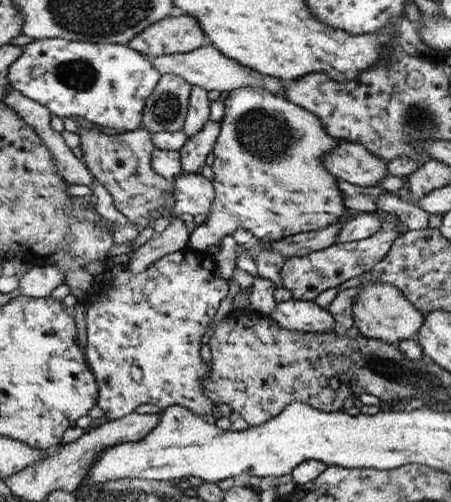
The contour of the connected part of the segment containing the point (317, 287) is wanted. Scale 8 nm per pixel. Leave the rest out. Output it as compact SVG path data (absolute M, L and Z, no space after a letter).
M383 211L375 213L381 217L381 228L369 238L333 245L325 250L313 251L302 256L284 258L279 287L289 289L293 299L315 301L319 293L323 293L326 289L339 286L360 275L368 276L370 271L377 267L378 263L392 250L393 243L401 237L396 230L402 222L401 218Z

